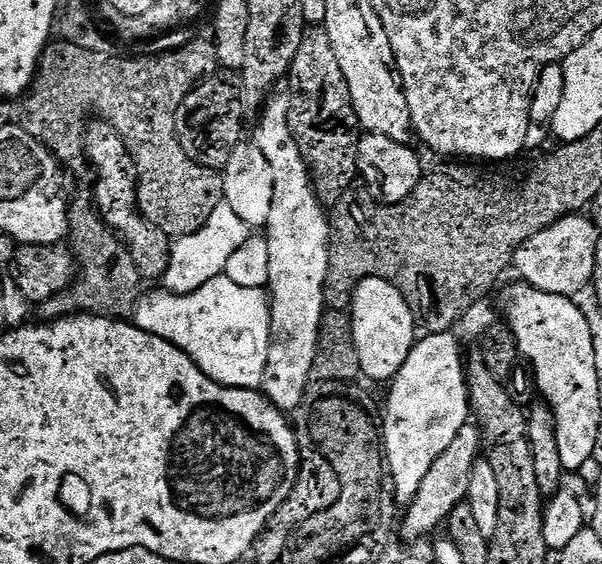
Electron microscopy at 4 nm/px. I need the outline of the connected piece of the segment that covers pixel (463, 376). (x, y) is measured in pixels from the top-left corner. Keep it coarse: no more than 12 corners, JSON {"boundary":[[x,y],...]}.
{"boundary":[[453,331],[417,339],[382,431],[396,500],[415,499],[470,420]]}

